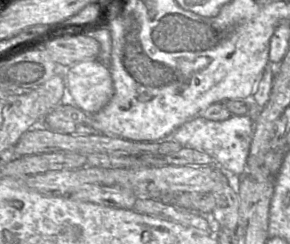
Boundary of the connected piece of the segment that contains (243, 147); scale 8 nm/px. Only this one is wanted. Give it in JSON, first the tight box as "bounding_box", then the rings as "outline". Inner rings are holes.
{"bounding_box":[172,96,262,178],"outline":[[[252,96],[242,100],[248,103],[249,111],[247,115],[232,115],[224,121],[213,121],[196,116],[178,127],[172,133],[172,140],[183,147],[191,147],[208,153],[215,164],[232,178],[243,177],[247,170],[254,123],[260,115],[262,107],[255,102]]]}

